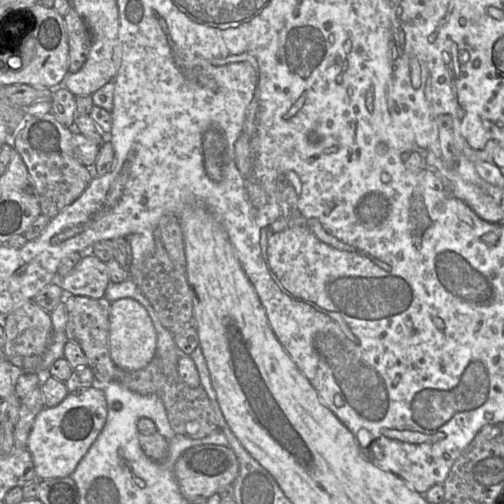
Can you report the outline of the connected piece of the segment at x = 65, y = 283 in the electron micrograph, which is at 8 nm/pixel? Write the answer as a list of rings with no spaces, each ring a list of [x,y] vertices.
[[[87,252],[65,277],[57,278],[66,295],[102,298],[111,283],[108,267],[98,257]]]

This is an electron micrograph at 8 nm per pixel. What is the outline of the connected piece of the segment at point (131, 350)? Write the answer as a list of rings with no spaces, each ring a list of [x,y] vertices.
[[[136,300],[113,301],[109,313],[110,357],[117,368],[138,371],[145,368],[156,354],[157,334],[147,310]]]

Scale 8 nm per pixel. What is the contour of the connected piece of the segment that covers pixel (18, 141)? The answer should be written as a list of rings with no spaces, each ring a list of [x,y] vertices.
[[[53,114],[27,116],[21,127],[12,134],[10,143],[25,163],[30,183],[37,192],[41,213],[50,219],[71,205],[88,187],[95,176],[74,156],[73,129],[62,125]]]

